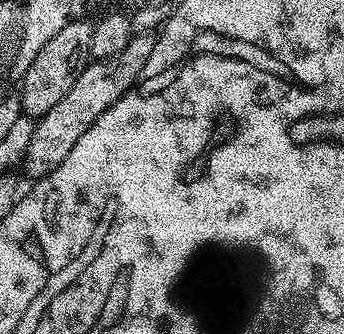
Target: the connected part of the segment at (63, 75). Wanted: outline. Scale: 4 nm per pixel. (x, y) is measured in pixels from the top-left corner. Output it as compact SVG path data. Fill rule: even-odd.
M87 21L68 22L46 45L41 45L41 53L33 57L33 65L29 65L25 77L18 84L17 98L22 114L37 121L49 113L49 109L53 109L53 105L73 89L73 81L77 81L87 64L92 62L92 49L93 26Z

